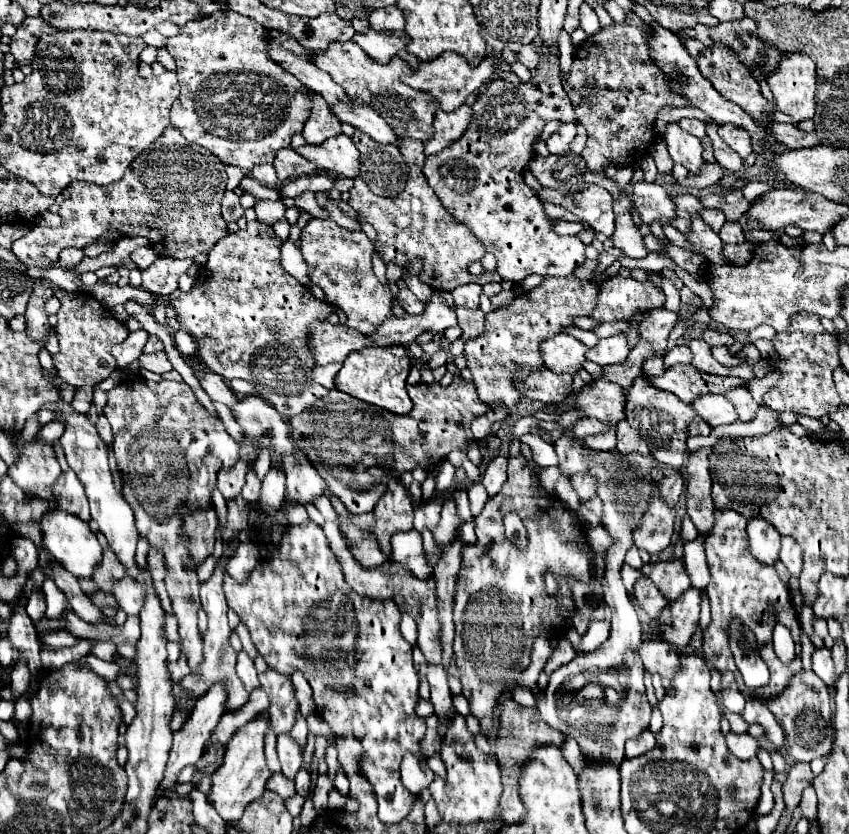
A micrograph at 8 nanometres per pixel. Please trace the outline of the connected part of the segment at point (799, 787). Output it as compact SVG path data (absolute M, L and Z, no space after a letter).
M794 763L790 767L790 771L786 773L784 787L782 787L786 811L794 811L798 807L802 791L812 783L812 779L814 779L814 775L812 775L808 763Z

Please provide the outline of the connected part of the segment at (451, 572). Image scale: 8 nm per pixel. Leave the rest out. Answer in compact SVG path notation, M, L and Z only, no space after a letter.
M454 539L454 545L446 547L444 555L440 557L438 565L434 567L436 577L436 591L440 597L440 623L444 625L444 639L442 639L442 651L446 667L452 659L452 639L454 639L454 623L452 623L452 597L454 597L454 579L460 569L460 541Z

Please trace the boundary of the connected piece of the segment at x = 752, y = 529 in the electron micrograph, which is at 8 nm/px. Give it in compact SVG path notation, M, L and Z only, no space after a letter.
M752 517L748 521L748 537L750 551L758 561L772 565L778 559L780 533L774 529L774 525L764 521L762 517Z

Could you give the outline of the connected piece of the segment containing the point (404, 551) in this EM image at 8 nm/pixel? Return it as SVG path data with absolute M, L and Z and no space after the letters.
M416 529L406 533L394 533L390 545L392 545L392 561L398 561L404 569L410 569L416 577L424 579L432 575L432 567L424 559L422 535Z

